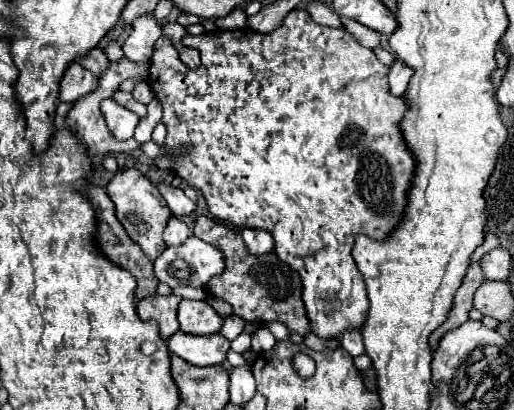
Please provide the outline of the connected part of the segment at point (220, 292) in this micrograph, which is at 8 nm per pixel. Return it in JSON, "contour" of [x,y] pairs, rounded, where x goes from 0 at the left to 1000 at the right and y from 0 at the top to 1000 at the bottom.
{"contour":[[[409,529],[381,534],[377,573],[436,612],[440,656],[428,676],[416,676],[401,705],[416,724],[447,739],[455,754],[455,768],[475,773],[479,783],[490,783],[490,788],[545,783],[564,802],[564,812],[580,812],[588,822],[607,807],[603,778],[595,768],[595,749],[588,734],[588,680],[564,646],[549,641],[533,617],[486,622],[467,559]]]}

